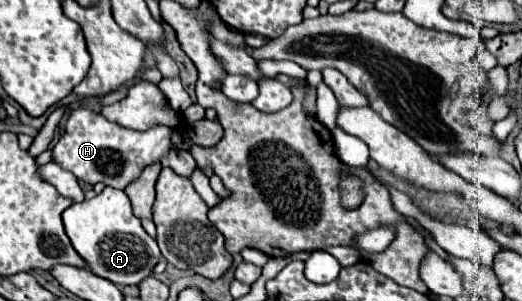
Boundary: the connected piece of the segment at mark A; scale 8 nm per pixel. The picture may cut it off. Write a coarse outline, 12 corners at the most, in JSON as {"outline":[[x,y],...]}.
{"outline":[[106,187],[62,213],[90,271],[138,285],[162,257],[128,195]]}

